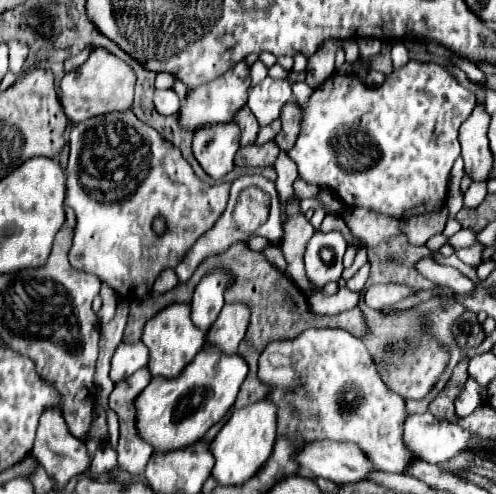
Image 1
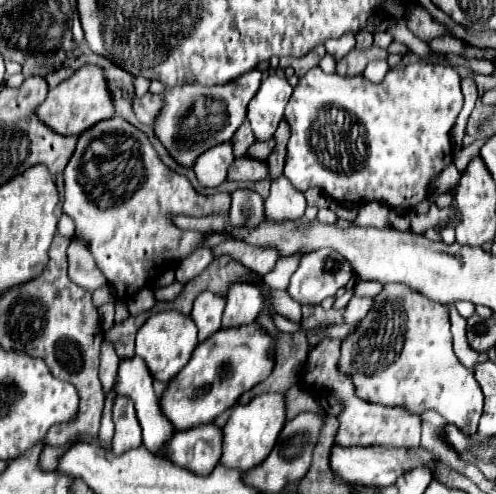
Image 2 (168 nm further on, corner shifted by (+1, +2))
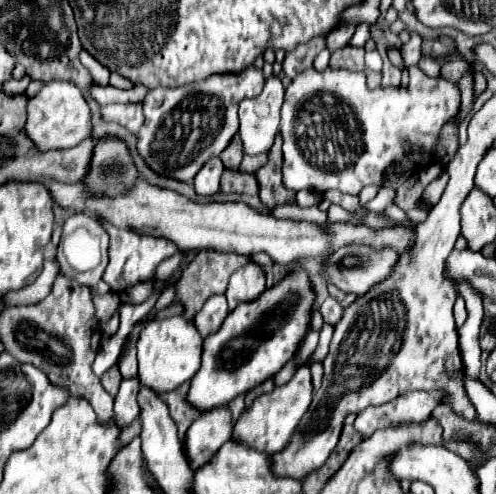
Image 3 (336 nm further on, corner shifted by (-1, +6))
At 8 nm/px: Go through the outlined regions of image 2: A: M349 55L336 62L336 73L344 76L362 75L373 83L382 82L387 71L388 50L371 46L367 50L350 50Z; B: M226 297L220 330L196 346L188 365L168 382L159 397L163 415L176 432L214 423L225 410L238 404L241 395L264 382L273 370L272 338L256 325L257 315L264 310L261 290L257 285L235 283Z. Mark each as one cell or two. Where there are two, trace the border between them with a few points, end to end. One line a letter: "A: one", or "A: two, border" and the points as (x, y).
A: two, border (386, 59), (372, 60), (364, 68), (362, 74)
B: two, border (255, 323), (251, 322), (235, 327), (221, 327)

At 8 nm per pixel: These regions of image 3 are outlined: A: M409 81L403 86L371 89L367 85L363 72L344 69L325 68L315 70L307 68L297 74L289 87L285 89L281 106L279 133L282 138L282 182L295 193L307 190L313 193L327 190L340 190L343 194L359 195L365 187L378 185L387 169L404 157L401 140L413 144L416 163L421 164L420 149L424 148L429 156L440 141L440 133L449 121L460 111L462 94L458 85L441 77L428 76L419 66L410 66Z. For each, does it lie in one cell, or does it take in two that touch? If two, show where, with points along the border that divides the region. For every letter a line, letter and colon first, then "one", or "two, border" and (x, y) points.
A: one

